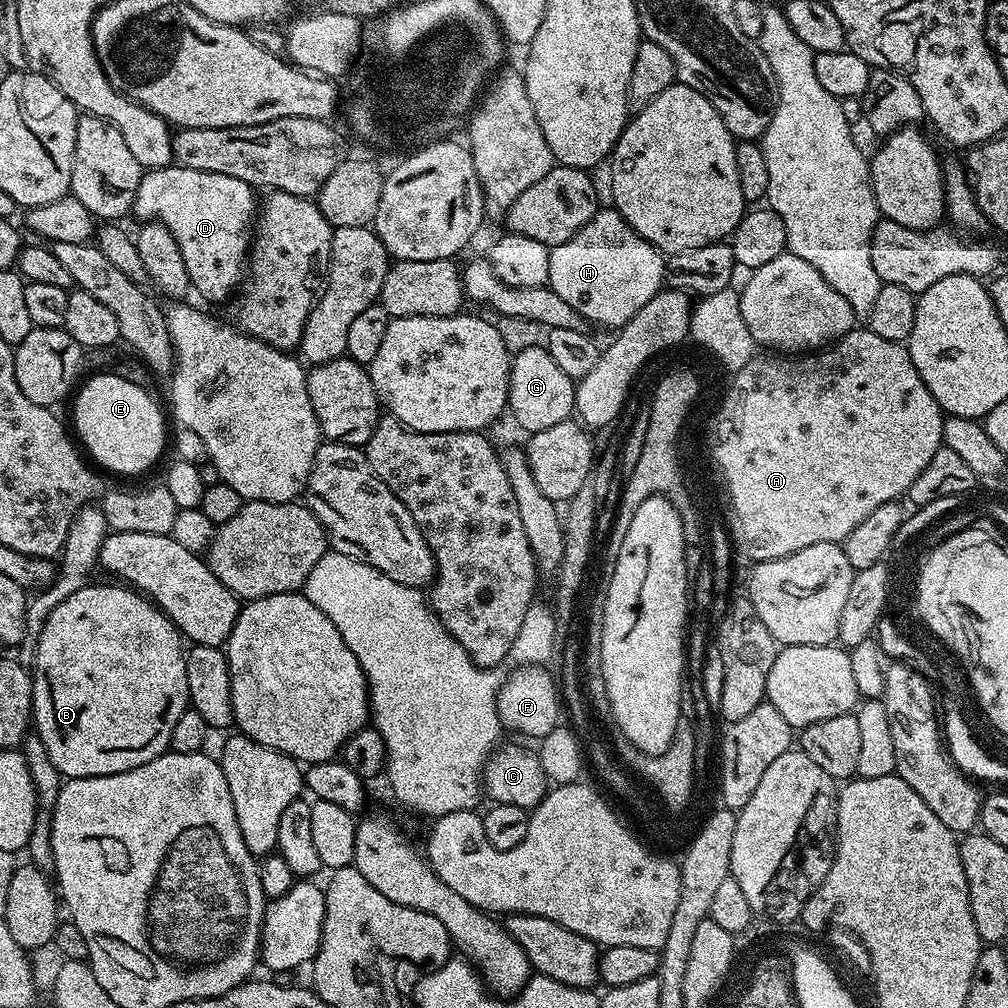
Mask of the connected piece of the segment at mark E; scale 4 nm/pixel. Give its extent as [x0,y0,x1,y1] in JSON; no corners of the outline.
[72,374,164,476]

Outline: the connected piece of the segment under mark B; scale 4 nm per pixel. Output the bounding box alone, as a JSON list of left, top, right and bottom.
[32,583,189,778]

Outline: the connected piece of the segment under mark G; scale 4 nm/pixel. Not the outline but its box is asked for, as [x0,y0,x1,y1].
[508,344,576,434]

